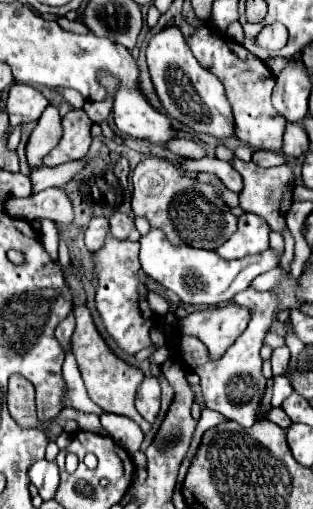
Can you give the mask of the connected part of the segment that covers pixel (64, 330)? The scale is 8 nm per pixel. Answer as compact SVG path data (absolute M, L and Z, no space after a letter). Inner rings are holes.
M70 313L64 321L60 321L60 325L56 327L56 339L60 341L60 345L66 349L70 343L70 337L74 333L74 315Z

